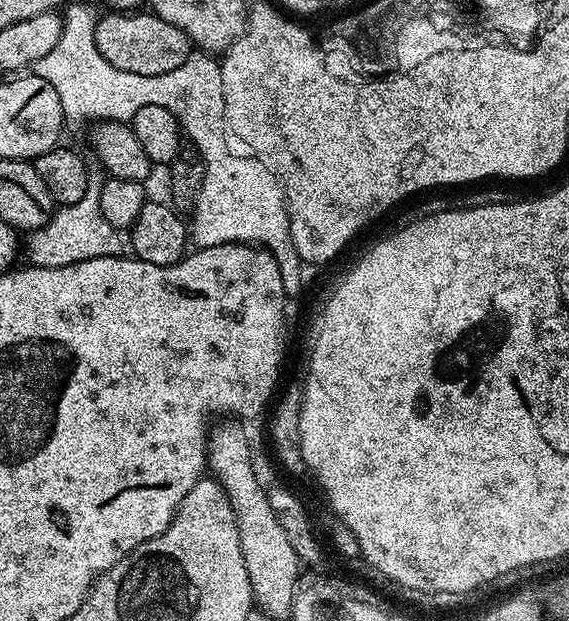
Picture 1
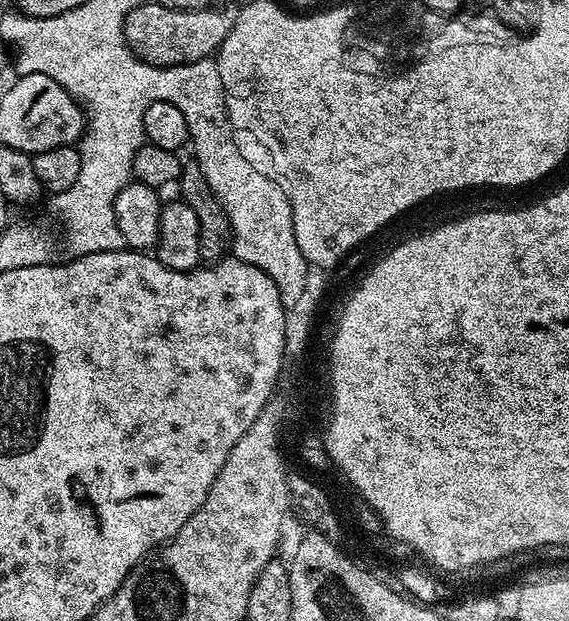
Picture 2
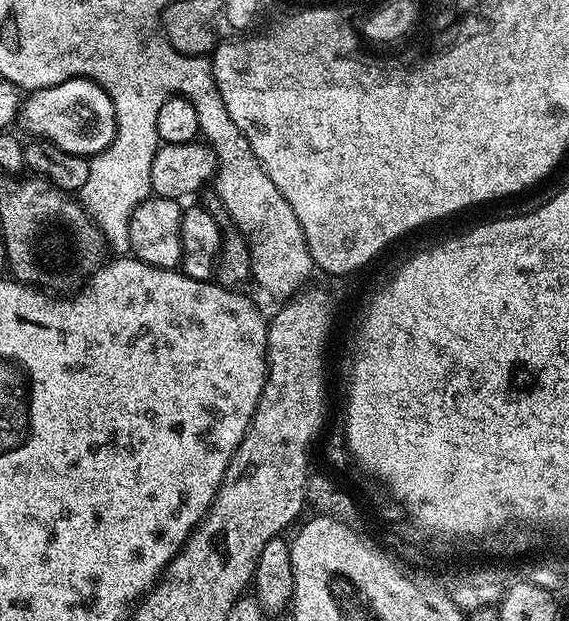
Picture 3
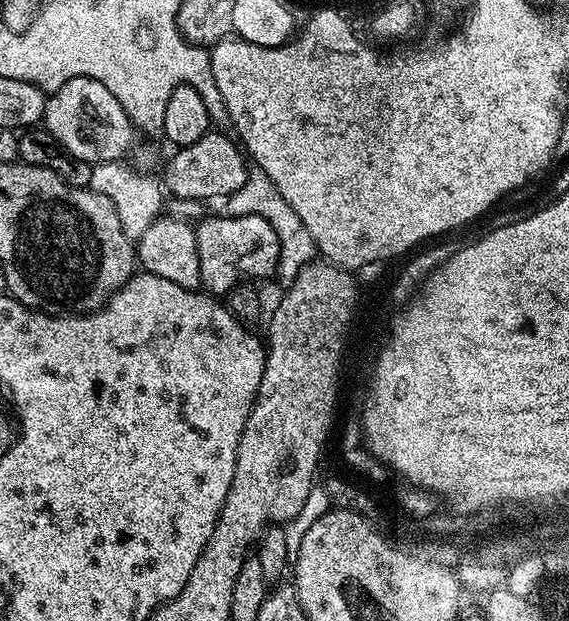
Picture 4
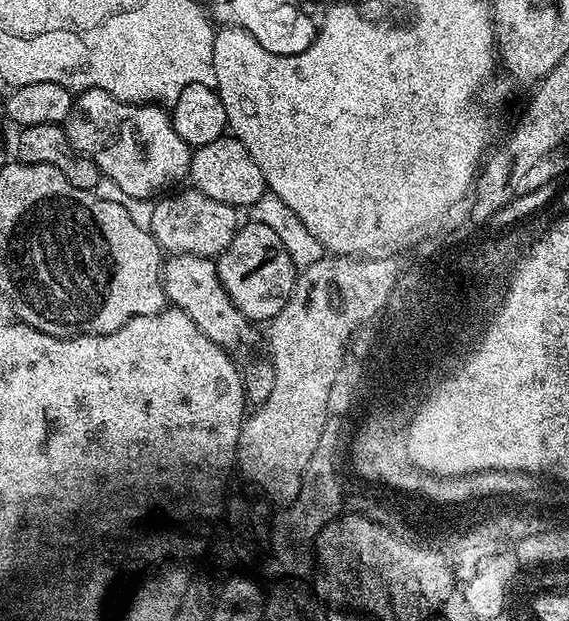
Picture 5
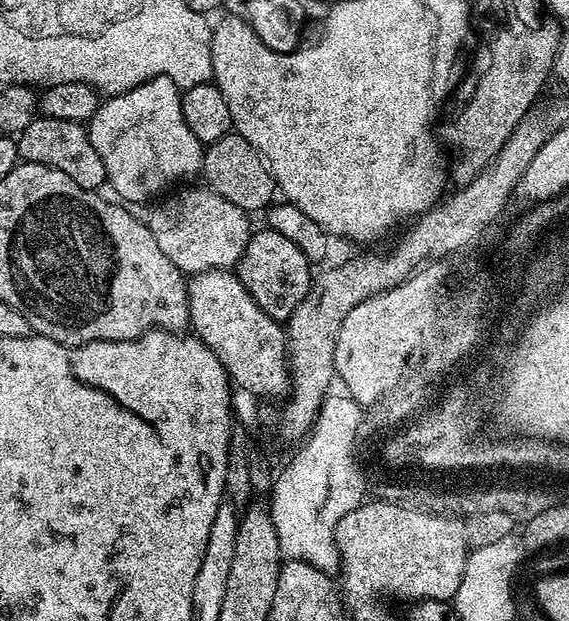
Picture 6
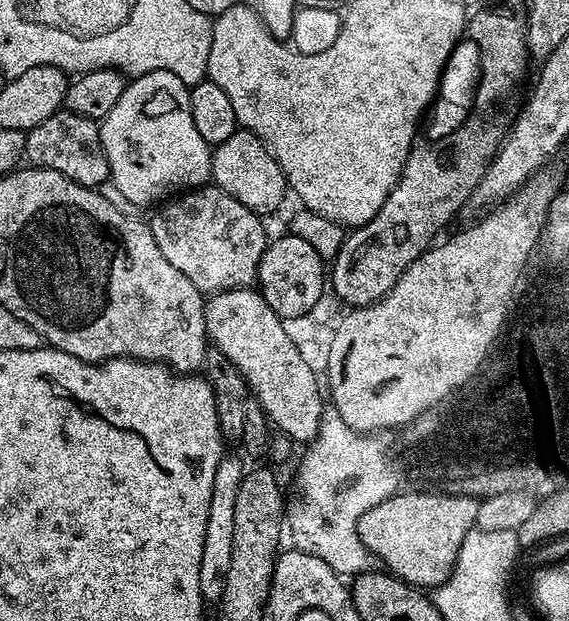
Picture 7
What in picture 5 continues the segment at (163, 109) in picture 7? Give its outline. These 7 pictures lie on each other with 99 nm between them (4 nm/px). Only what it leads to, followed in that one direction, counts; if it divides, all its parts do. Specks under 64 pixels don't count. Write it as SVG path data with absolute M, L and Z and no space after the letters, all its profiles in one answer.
M85 87L79 95L73 99L72 112L62 124L64 133L80 155L89 156L100 167L101 173L107 179L118 182L118 186L122 186L126 194L139 200L147 200L157 195L156 188L170 183L176 171L180 171L180 174L187 173L189 146L182 142L182 138L178 138L171 115L165 109L163 112L159 103L123 104L118 98L106 94L106 90L90 87Z

